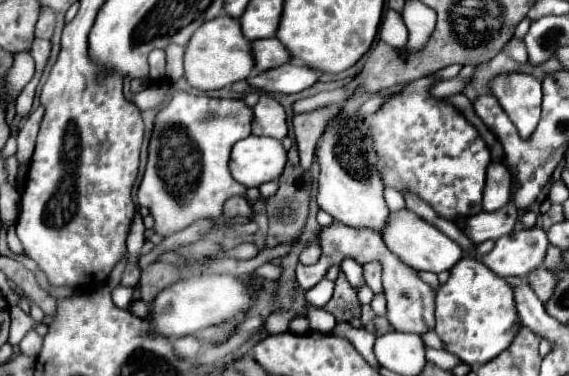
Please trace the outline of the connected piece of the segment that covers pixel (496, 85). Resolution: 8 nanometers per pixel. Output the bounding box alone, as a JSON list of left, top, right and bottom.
[489,72,541,138]

